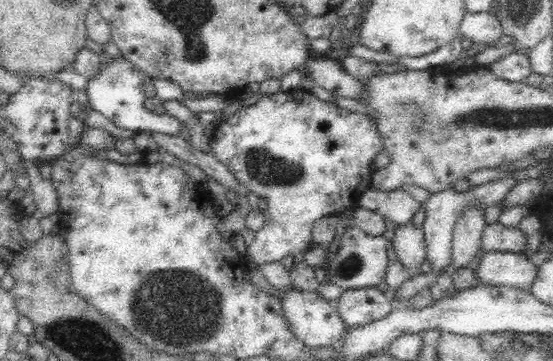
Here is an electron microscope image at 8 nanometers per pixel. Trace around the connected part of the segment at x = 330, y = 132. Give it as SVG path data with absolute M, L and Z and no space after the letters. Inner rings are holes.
M297 88L272 95L265 94L256 104L241 108L239 112L235 112L227 121L217 126L214 130L213 140L209 144L211 155L217 161L223 163L250 192L261 198L267 198L267 210L263 212L266 218L264 227L256 232L253 242L247 246L245 256L249 261L253 261L257 265L268 262L281 262L287 256L294 256L299 252L307 251L312 244L312 228L315 221L323 216L341 214L347 208L355 209L358 206L360 196L370 187L372 174L375 171L375 168L373 168L374 158L383 149L381 137L379 137L379 133L375 131L375 125L371 122L372 120L368 116L359 114L359 112L341 110L331 101L321 101L313 93Z

